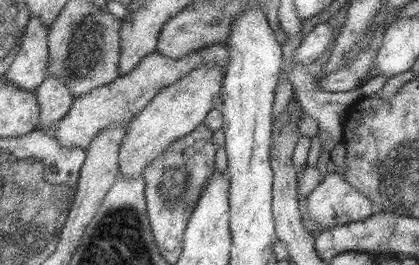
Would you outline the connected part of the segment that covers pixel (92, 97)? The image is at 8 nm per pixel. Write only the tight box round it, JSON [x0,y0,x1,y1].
[45,43,229,150]

